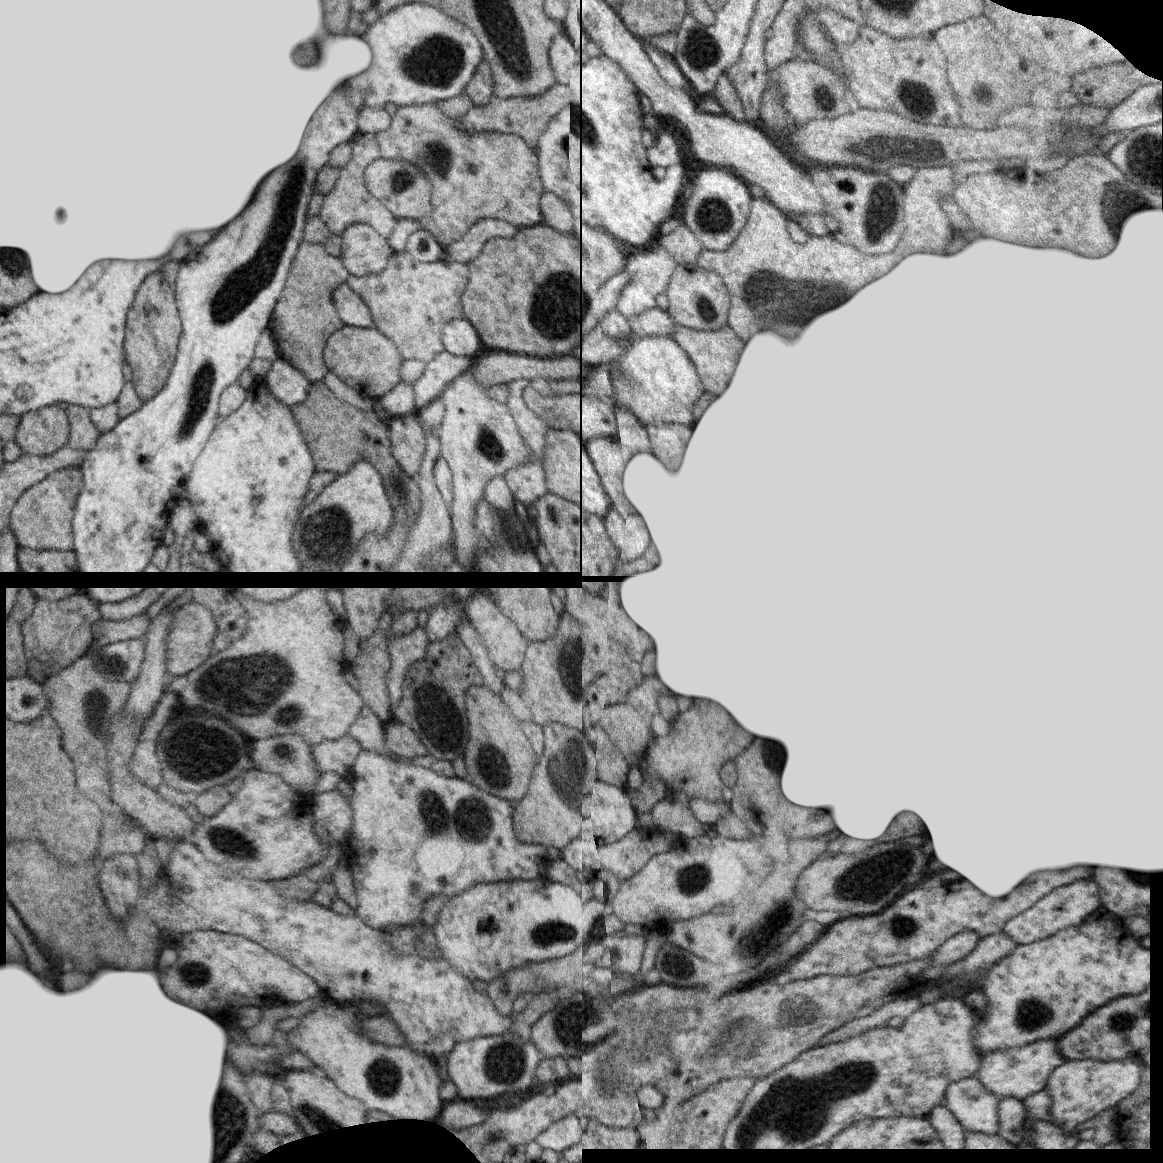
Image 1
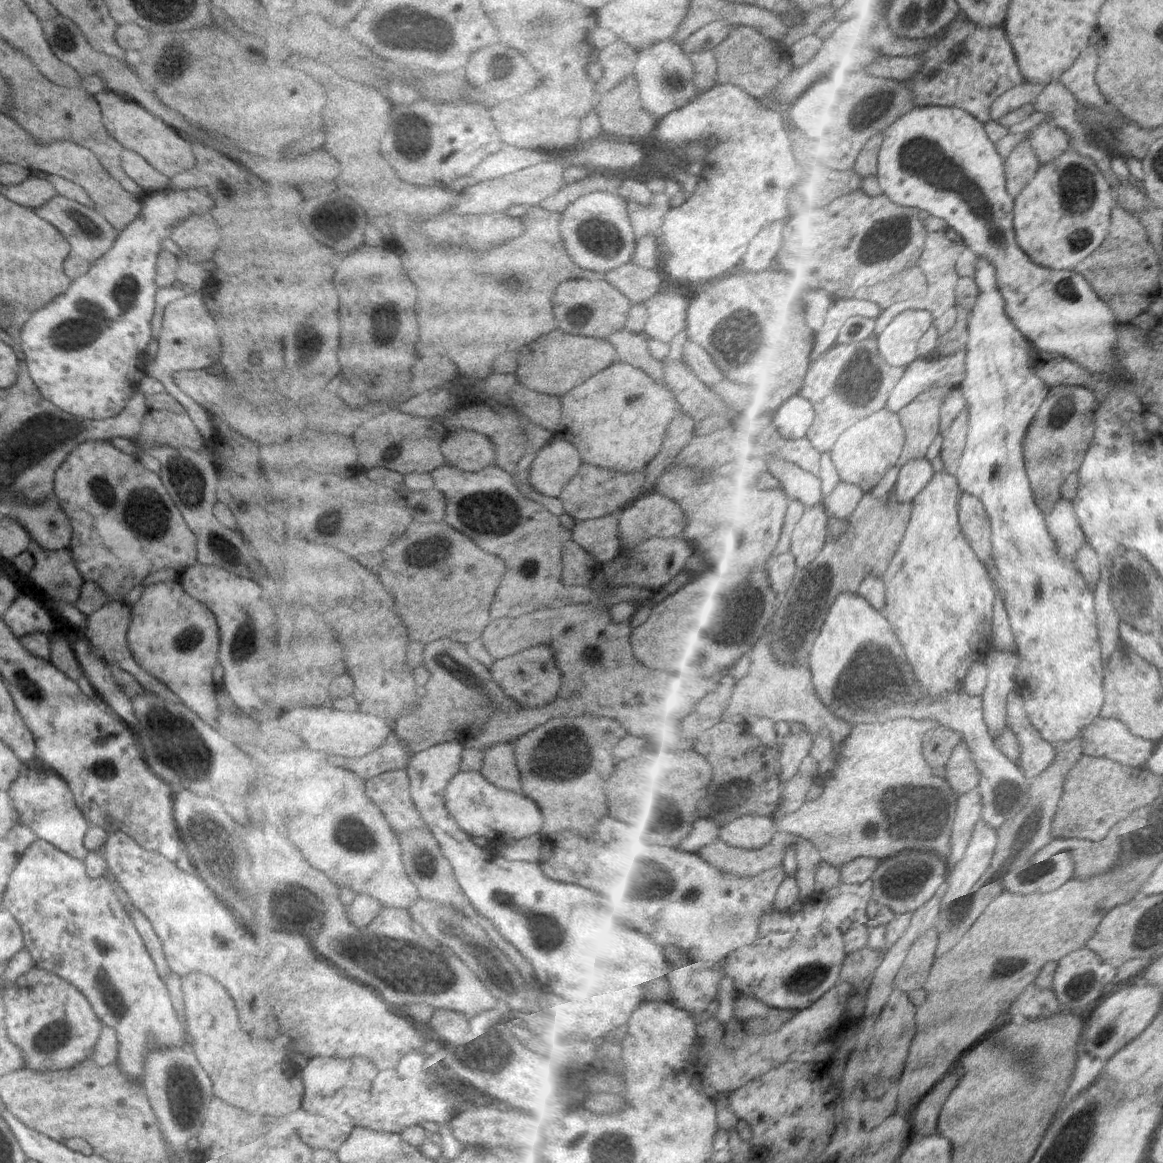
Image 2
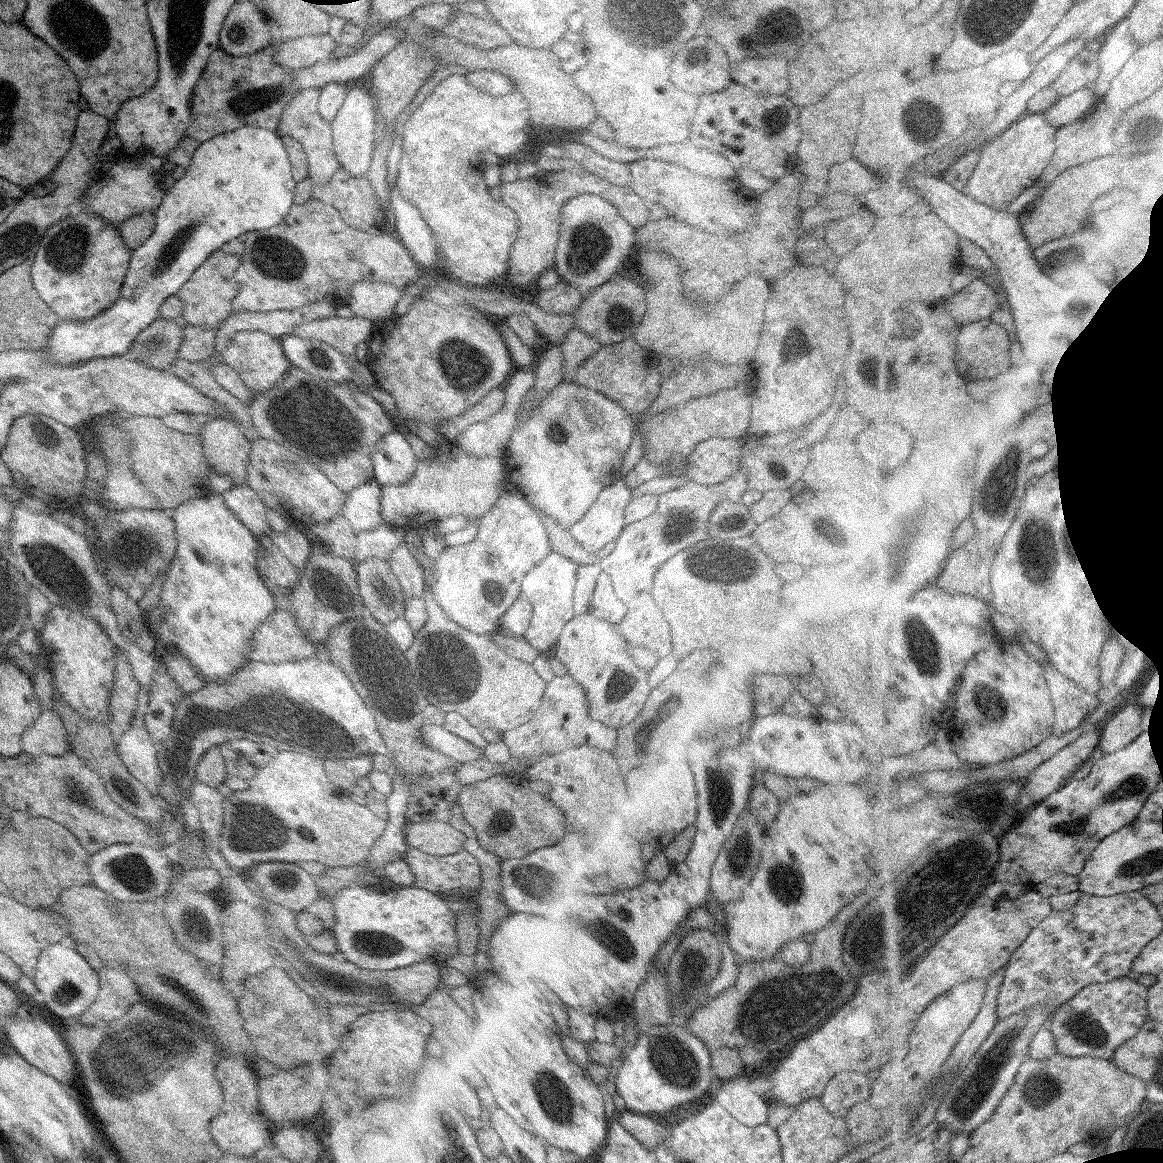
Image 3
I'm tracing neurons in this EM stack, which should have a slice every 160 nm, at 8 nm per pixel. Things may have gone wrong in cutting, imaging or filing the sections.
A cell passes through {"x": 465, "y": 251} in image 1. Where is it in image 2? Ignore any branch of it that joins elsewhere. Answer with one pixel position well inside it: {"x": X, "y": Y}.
{"x": 817, "y": 302}

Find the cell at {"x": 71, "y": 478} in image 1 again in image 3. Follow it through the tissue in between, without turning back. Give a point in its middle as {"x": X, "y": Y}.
{"x": 15, "y": 708}

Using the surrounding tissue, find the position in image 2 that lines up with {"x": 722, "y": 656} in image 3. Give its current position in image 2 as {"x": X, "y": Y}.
{"x": 423, "y": 641}

